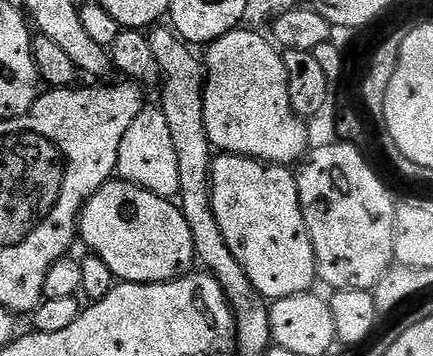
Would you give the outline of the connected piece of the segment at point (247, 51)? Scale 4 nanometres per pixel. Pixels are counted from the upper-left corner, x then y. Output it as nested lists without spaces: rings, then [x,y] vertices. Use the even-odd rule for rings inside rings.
[[[244,31],[227,32],[225,36],[219,36],[207,45],[204,82],[206,134],[213,149],[221,153],[248,156],[251,160],[263,160],[266,164],[295,165],[309,151],[310,143],[308,132],[304,129],[305,121],[296,115],[290,104],[290,90],[281,49],[267,35],[264,37],[256,32]]]

